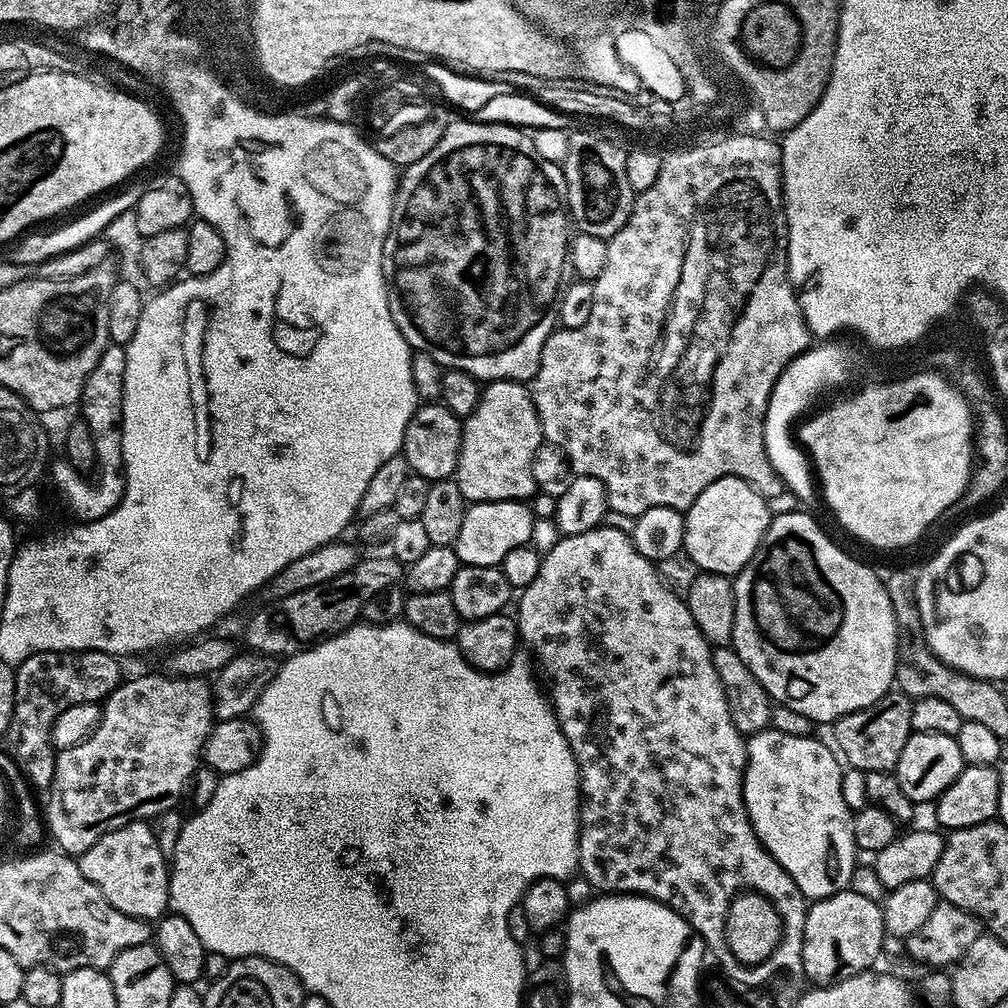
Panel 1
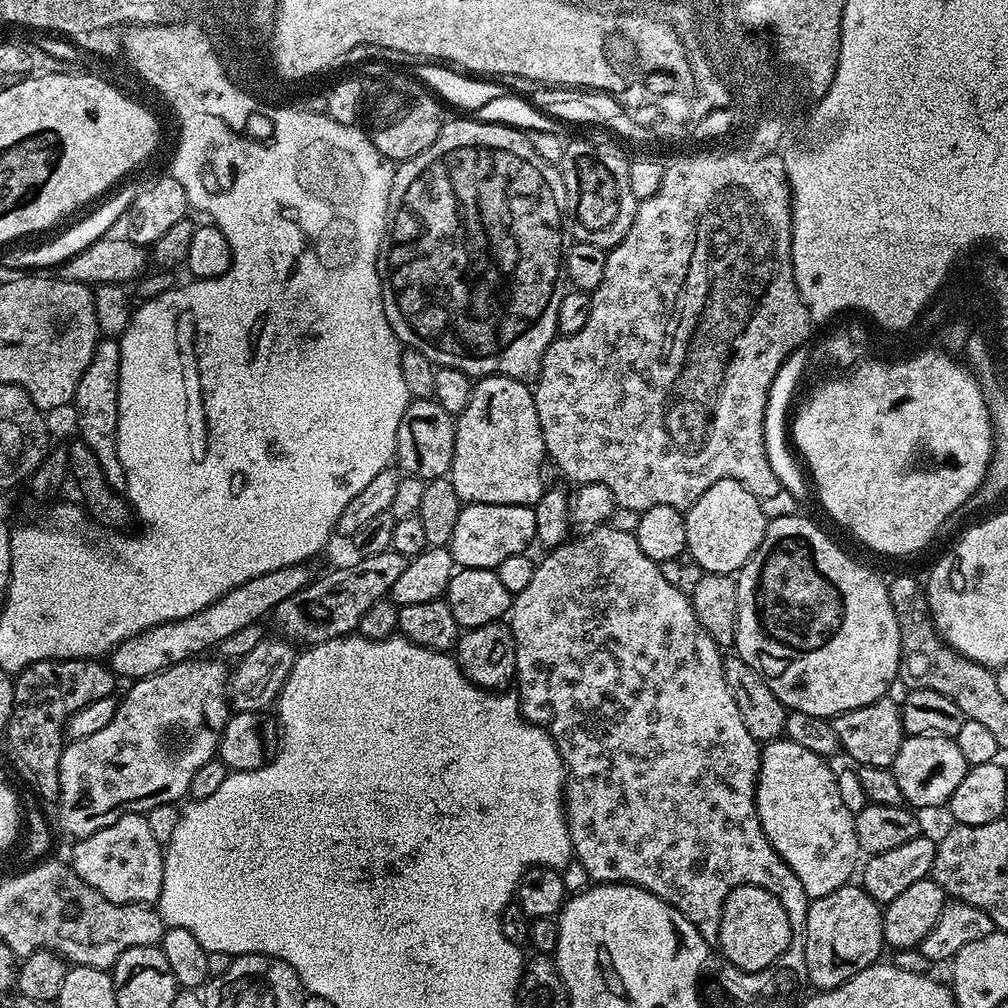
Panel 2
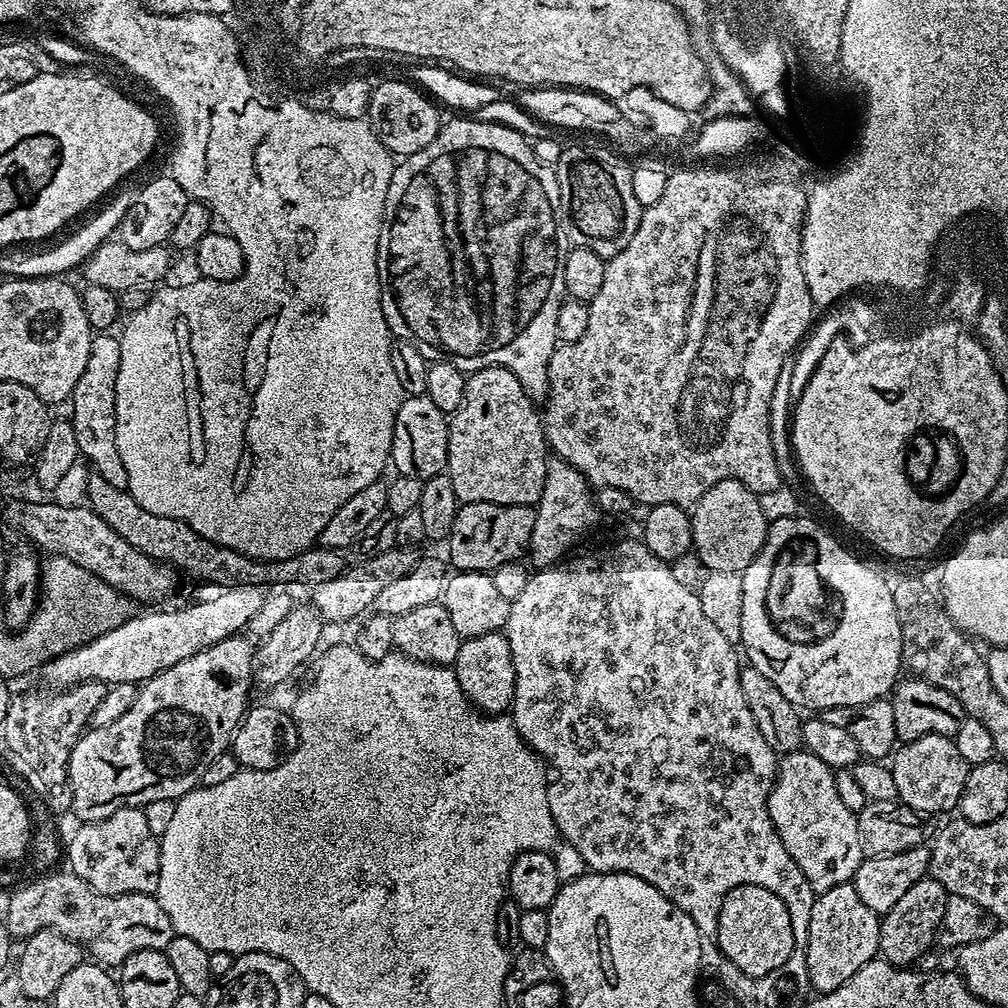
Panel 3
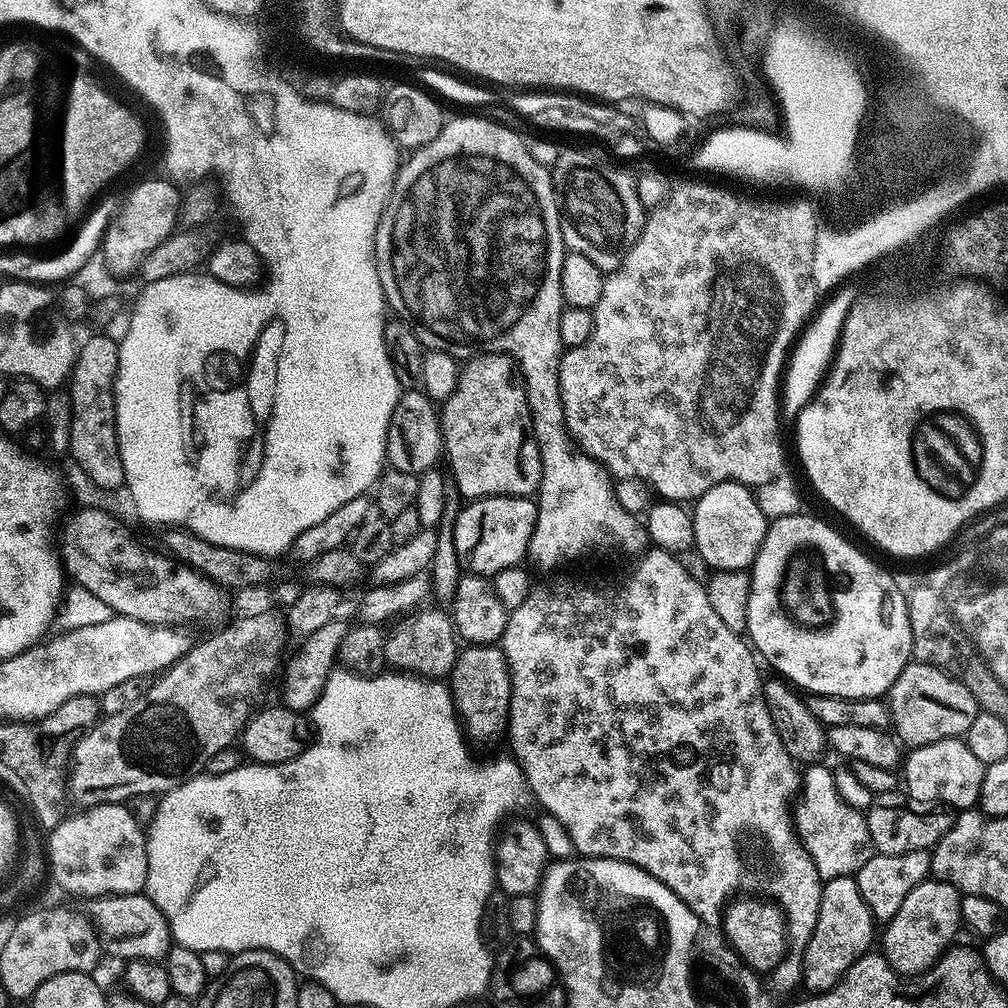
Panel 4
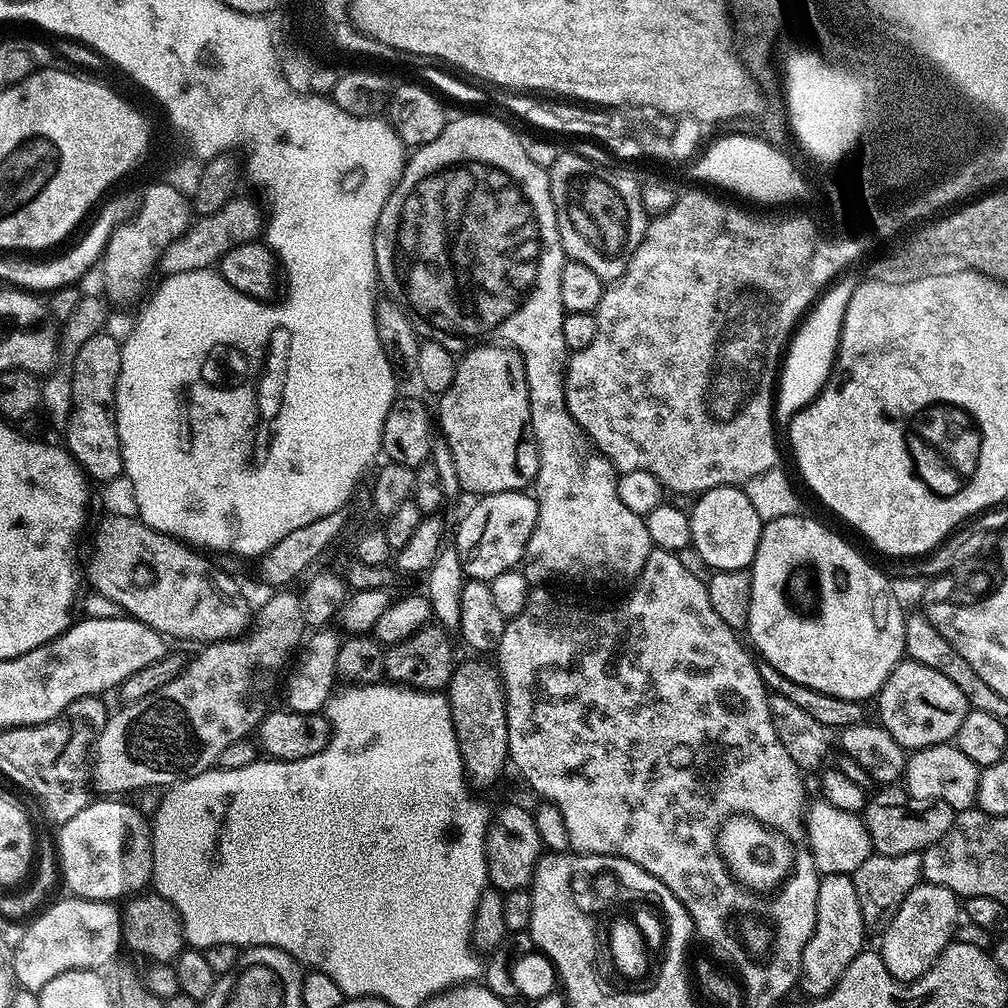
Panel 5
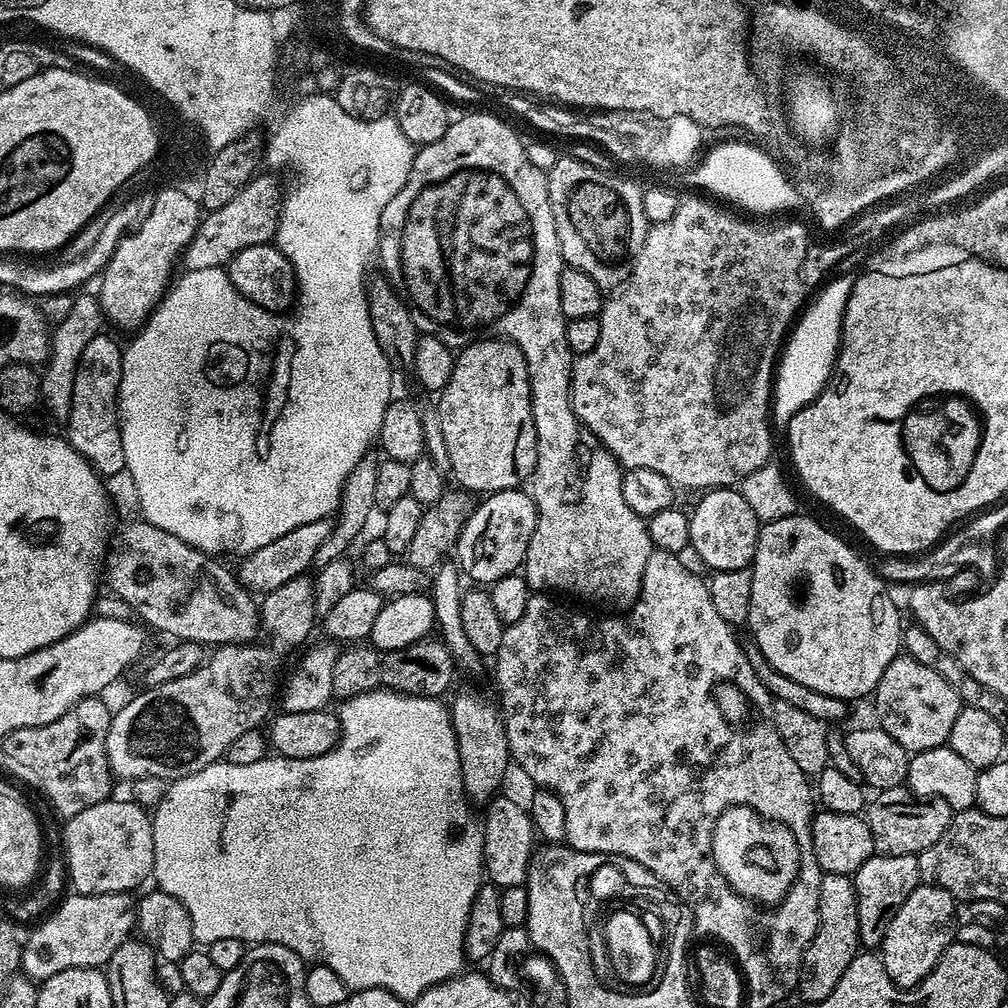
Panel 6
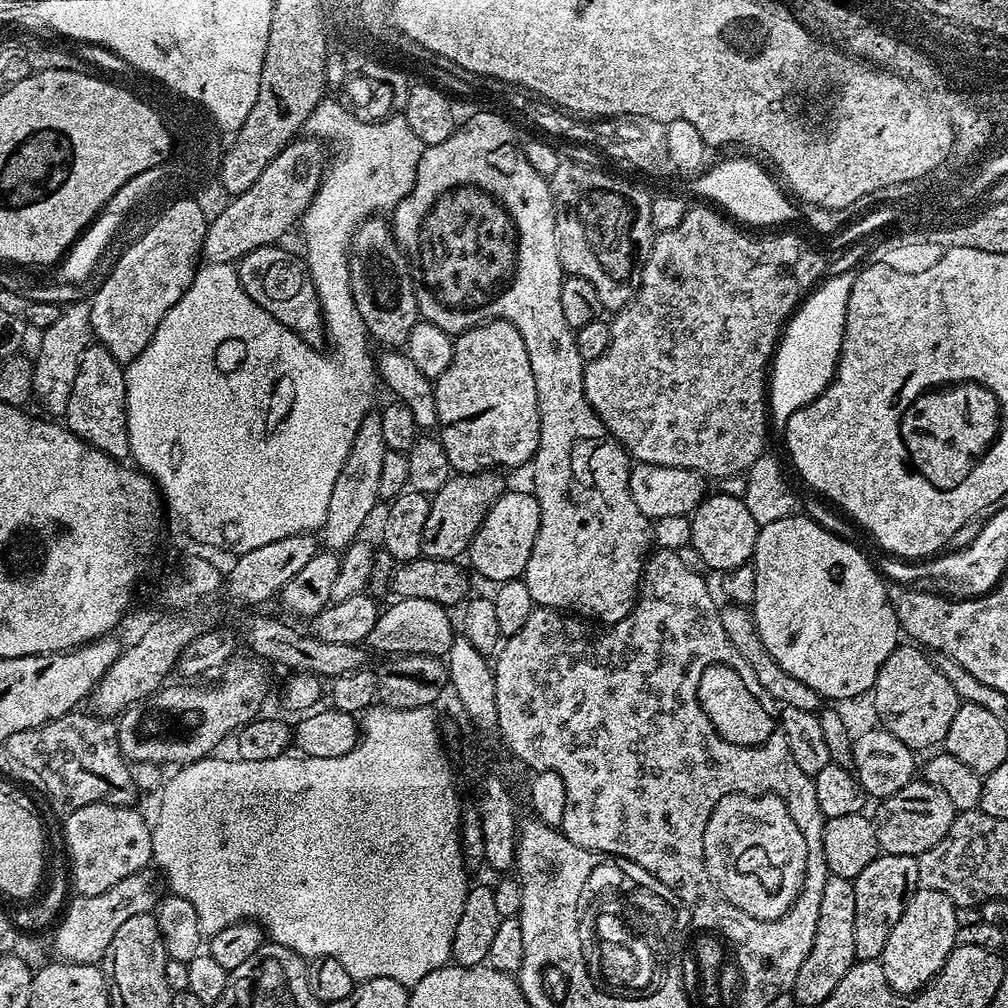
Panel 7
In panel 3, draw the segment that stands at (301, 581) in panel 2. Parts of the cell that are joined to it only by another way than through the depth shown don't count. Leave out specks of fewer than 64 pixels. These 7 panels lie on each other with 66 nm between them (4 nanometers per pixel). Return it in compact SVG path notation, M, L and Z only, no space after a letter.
M261 585L234 586L215 593L209 600L188 604L177 612L148 610L145 616L133 614L122 626L78 646L43 665L44 680L56 690L71 688L87 680L101 680L106 685L130 682L139 685L170 666L206 650L226 638L243 633L250 618L258 614L266 597Z

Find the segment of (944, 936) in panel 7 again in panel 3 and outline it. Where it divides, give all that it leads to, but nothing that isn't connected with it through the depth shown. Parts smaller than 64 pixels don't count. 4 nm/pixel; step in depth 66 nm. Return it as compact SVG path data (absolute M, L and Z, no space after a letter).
M925 878L914 882L914 886L910 886L910 890L902 894L902 898L898 898L893 908L883 913L880 922L879 955L889 964L915 965L912 963L937 939L948 898L948 892L937 880Z

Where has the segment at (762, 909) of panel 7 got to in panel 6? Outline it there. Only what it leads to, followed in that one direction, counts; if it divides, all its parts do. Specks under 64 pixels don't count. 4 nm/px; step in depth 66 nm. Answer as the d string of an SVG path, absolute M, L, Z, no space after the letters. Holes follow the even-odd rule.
M744 805L730 807L719 816L711 836L711 856L717 870L737 895L744 900L750 902L754 900L762 904L770 904L770 906L777 905L787 897L788 891L792 888L800 871L800 847L793 832L784 824L773 823L767 817L763 817L760 813ZM748 844L768 844L772 850L776 850L778 852L778 856L776 856L778 870L776 872L778 874L772 874L772 876L766 874L766 878L760 880L758 876L762 876L762 874L756 874L752 866L748 866L748 870L744 870L746 868L744 852L746 852Z

